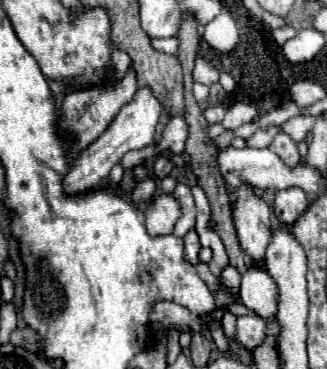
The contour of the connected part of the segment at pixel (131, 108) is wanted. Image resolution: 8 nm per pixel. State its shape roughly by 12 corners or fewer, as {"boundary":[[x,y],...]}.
{"boundary":[[139,89],[77,155],[65,189],[105,181],[127,151],[153,141],[161,103]]}

